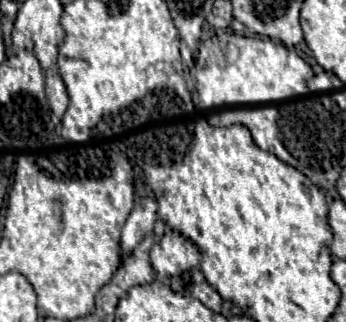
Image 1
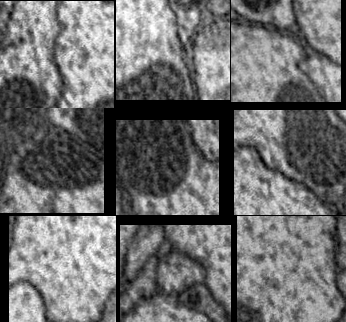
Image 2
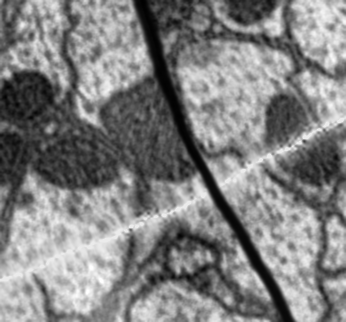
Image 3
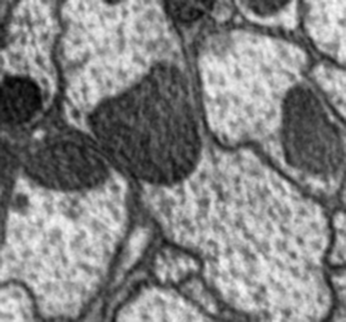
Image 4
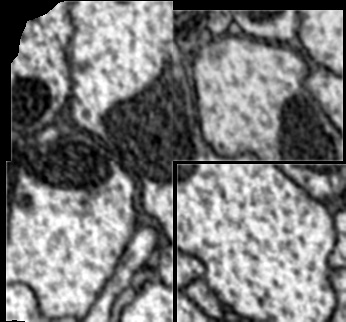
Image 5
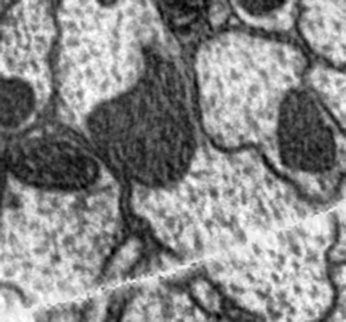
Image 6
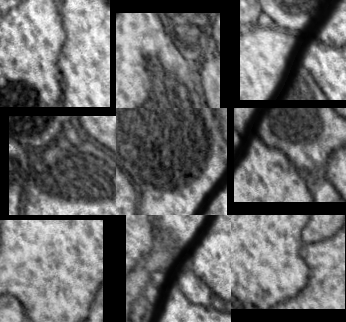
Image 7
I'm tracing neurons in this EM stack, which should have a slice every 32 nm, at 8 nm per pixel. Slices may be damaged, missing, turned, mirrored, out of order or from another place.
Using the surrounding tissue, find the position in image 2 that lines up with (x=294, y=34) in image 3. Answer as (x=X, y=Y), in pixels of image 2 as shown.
(x=301, y=23)

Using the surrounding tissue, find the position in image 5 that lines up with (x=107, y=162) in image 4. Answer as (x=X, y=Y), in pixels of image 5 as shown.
(x=113, y=162)

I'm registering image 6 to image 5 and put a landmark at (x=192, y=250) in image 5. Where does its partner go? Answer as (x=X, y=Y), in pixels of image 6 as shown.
(x=185, y=252)

